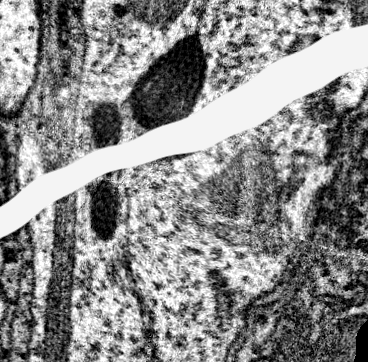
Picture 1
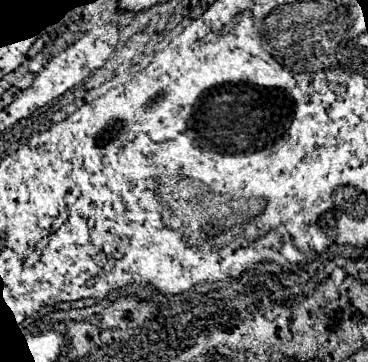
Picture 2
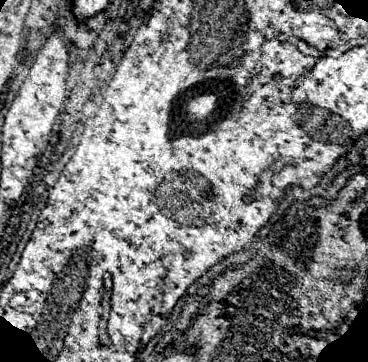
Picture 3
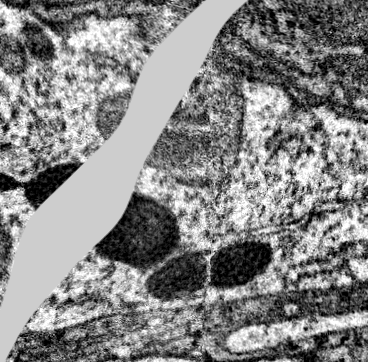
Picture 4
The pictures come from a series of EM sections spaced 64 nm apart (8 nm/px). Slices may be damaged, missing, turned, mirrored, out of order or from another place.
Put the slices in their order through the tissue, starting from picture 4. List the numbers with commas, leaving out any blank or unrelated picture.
4, 1, 2, 3

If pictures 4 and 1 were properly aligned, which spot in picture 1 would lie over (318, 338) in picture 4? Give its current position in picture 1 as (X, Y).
(31, 273)

